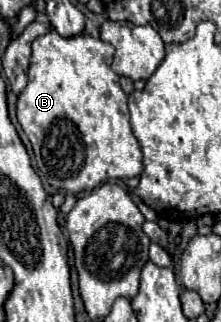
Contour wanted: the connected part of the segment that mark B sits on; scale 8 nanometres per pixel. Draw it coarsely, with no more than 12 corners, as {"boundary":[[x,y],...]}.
{"boundary":[[32,42],[18,122],[50,186],[142,172],[114,46]]}

